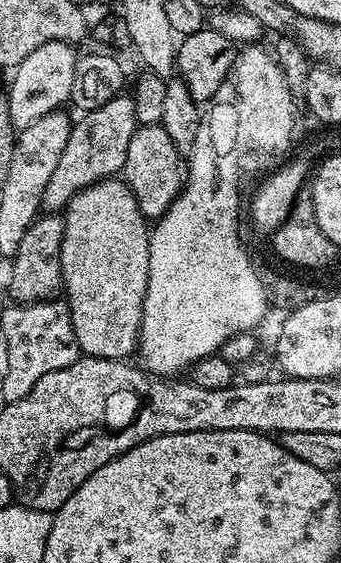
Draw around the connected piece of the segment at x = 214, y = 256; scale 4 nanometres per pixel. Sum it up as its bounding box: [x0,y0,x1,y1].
[138,43,296,378]

